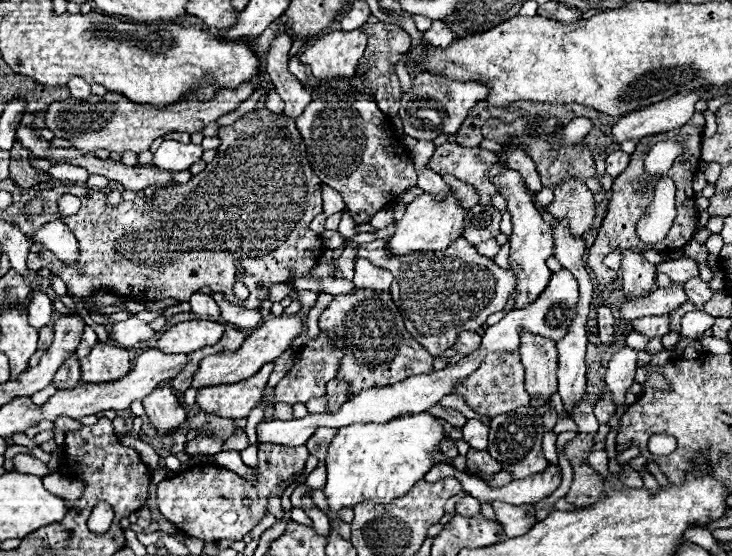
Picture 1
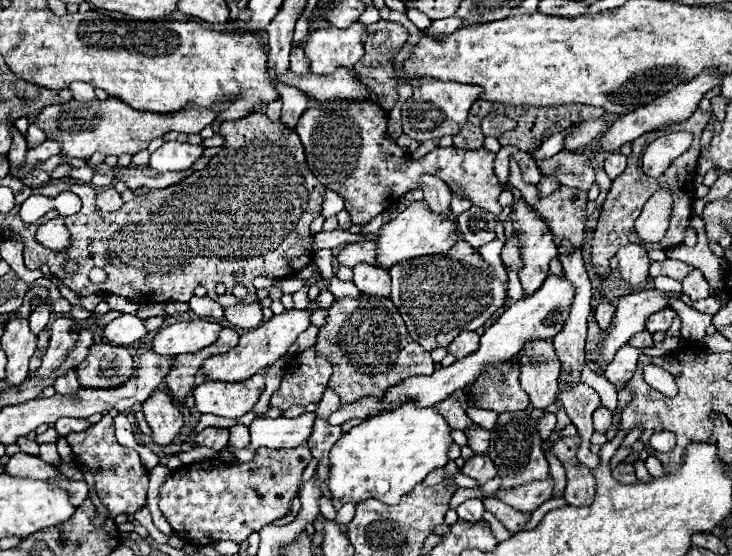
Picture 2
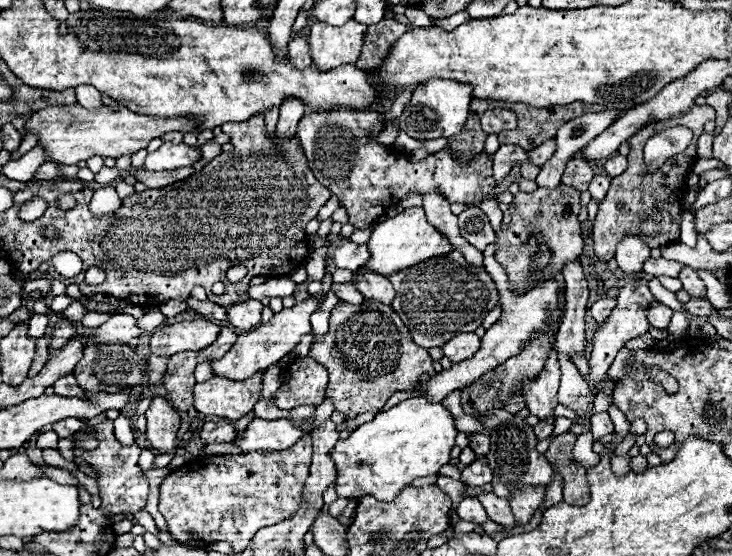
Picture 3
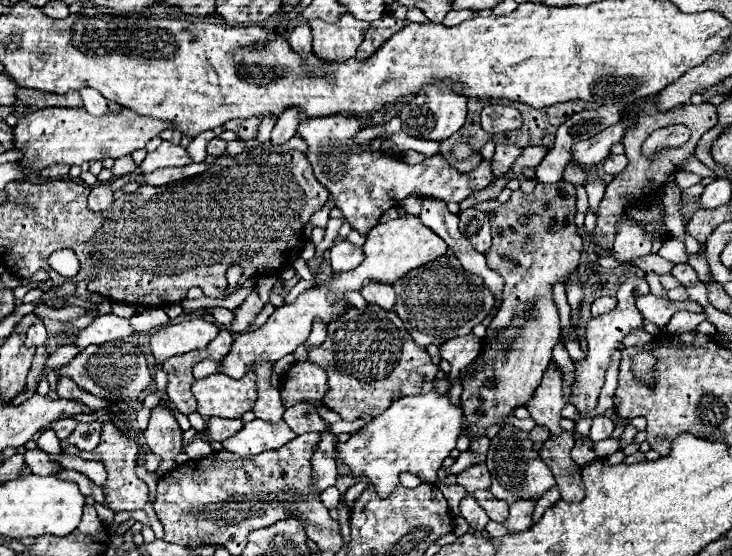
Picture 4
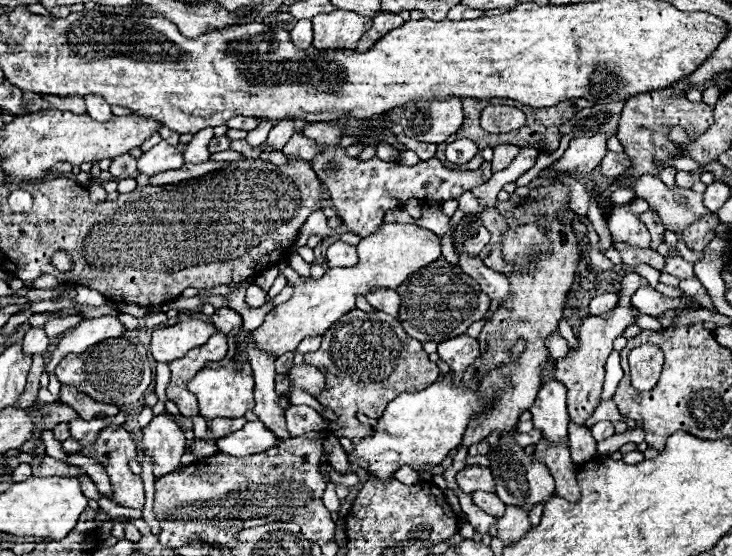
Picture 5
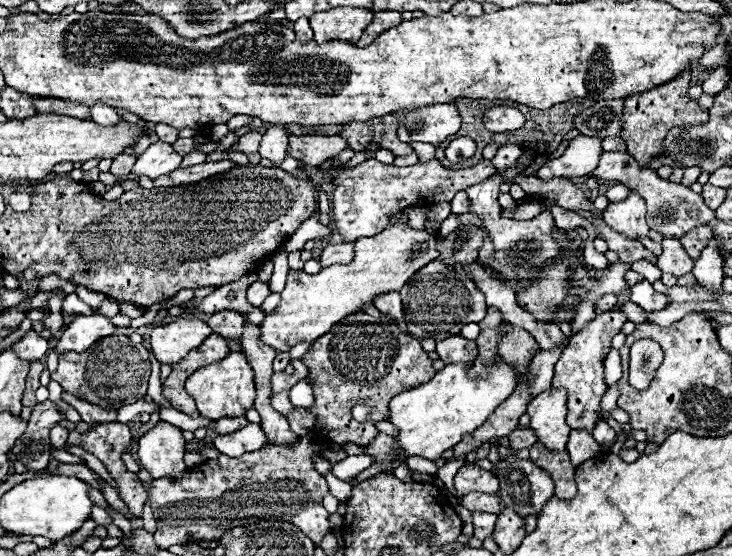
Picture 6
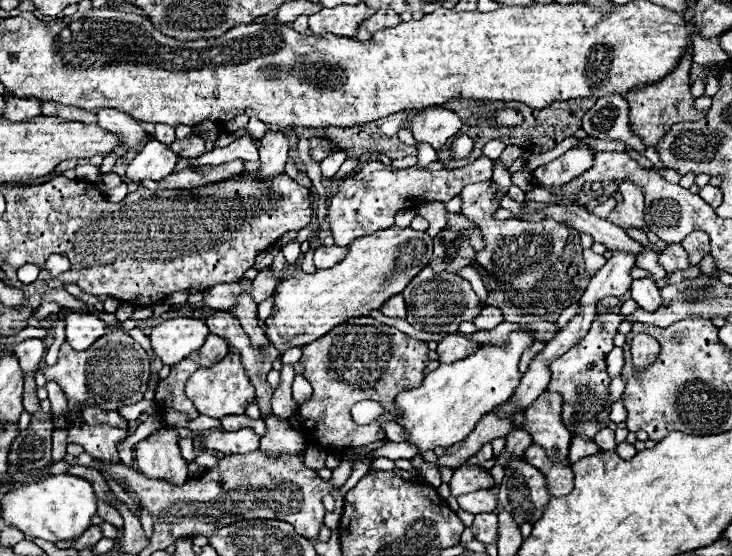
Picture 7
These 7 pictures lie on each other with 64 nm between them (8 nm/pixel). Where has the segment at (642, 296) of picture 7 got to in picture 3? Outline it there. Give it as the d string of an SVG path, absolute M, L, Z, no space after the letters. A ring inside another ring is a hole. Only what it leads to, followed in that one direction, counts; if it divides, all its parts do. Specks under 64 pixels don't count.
M692 298L688 304L684 304L684 308L696 316L710 316L714 310L712 302L708 302L706 298ZM652 304L652 308L648 308L648 322L652 328L666 330L666 326L670 324L670 318L672 318L672 310L664 304Z

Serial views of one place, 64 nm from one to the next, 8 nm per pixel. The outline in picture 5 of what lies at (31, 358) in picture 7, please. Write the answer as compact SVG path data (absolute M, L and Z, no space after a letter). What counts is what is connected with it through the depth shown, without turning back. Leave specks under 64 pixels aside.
M30 328L22 340L22 348L26 354L44 354L48 348L48 336L44 328Z

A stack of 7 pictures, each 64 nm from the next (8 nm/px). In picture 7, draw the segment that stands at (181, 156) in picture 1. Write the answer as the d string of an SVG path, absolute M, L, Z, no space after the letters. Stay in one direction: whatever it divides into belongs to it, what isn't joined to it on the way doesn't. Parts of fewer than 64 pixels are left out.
M152 140L130 162L126 178L132 180L132 182L142 182L146 178L162 180L164 176L174 172L174 166L178 164L178 158L180 156L174 154L170 146L166 146L158 140Z

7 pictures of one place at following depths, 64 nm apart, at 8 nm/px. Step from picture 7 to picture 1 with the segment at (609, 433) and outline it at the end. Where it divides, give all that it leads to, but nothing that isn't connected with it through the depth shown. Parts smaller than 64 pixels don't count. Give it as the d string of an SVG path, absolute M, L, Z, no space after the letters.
M598 398L596 402L596 408L594 408L594 416L598 418L600 424L606 424L614 414L614 404L610 400L604 400L604 398Z

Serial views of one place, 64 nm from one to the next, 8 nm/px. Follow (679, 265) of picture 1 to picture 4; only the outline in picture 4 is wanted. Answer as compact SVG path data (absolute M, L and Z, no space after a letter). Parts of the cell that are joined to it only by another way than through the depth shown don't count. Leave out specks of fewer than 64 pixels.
M648 254L640 260L636 260L636 266L642 270L642 272L654 272L658 276L664 276L664 274L672 274L672 268L674 268L674 262L658 256L658 254Z

